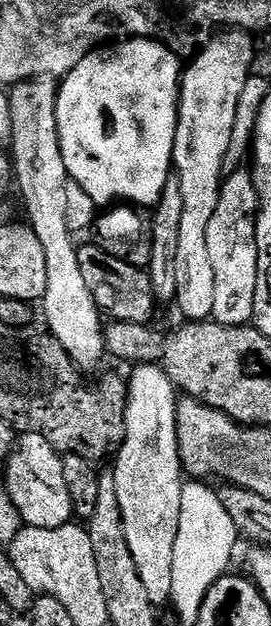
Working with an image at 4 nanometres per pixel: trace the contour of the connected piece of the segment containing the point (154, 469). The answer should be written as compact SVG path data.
M144 361L131 368L132 376L127 376L128 404L124 414L124 440L120 442L115 452L116 468L111 468L110 474L114 477L114 489L118 493L118 505L122 509L122 525L126 533L126 545L130 545L130 557L134 557L134 565L138 565L138 577L142 577L142 585L146 589L146 597L150 597L153 605L167 604L172 598L172 582L174 581L174 541L178 537L178 521L182 513L182 489L185 484L186 472L180 465L178 453L178 435L176 433L176 404L178 402L178 388L172 384L172 378L166 374L163 366L156 361Z

